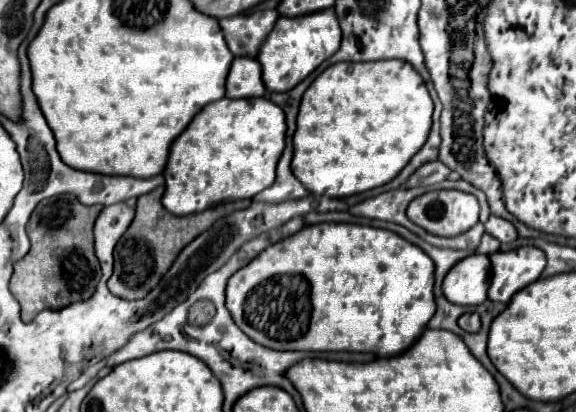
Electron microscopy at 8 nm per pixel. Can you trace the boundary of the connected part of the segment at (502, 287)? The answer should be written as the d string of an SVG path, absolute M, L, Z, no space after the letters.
M524 245L512 251L490 253L490 287L488 299L508 303L510 297L534 279L540 279L544 271L544 251Z

